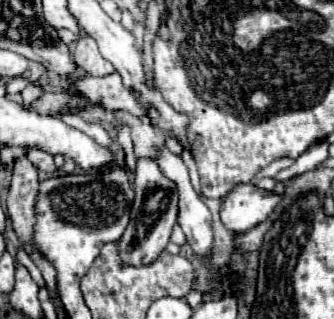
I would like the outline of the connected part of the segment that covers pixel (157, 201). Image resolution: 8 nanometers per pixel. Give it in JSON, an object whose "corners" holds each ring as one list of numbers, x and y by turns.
{"corners":[[139,159,135,169,135,201,131,207,131,221,119,239,121,259,129,265,147,265,153,263,159,253,167,247,171,229,177,223,177,207,179,193,175,191,175,183,159,171,155,159]]}

